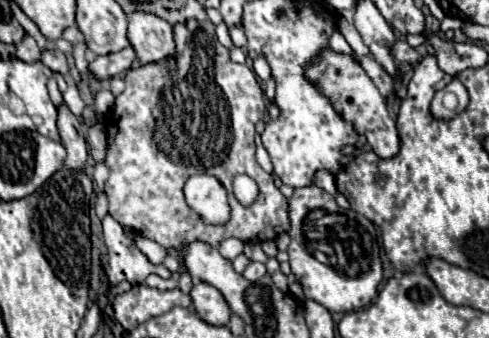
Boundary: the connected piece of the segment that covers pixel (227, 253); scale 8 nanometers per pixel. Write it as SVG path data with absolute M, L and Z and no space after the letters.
M228 238L220 244L220 254L226 260L234 260L238 254L242 254L242 250L244 250L244 242L238 238Z

